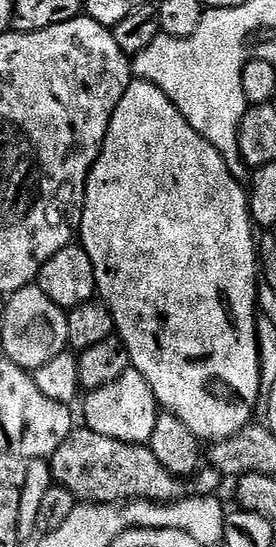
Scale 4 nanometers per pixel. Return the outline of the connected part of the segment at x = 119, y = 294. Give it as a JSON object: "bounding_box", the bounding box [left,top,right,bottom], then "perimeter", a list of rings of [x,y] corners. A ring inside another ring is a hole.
{"bounding_box":[78,79,260,442],"perimeter":[[[133,79],[128,85],[126,94],[122,94],[122,102],[114,110],[110,118],[110,126],[106,130],[106,138],[98,158],[88,175],[84,191],[84,213],[78,229],[78,243],[90,254],[90,262],[94,266],[94,278],[99,299],[108,305],[110,314],[116,323],[115,335],[128,351],[131,367],[150,386],[157,405],[163,411],[174,414],[201,442],[225,440],[238,434],[243,428],[253,423],[257,415],[256,403],[259,398],[260,366],[259,340],[256,337],[256,320],[258,317],[258,236],[254,231],[252,215],[248,209],[248,193],[245,185],[236,180],[224,161],[224,156],[154,86],[145,80]]]}

